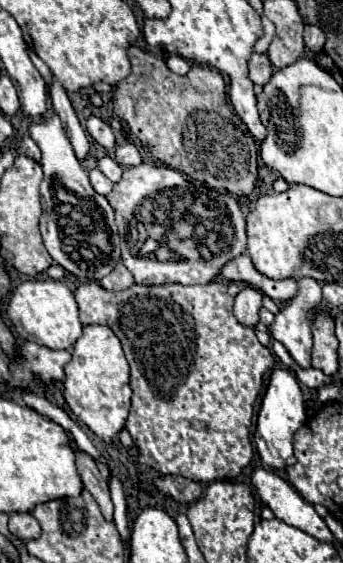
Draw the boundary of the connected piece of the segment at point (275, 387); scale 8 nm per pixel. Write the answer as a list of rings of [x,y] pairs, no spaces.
[[[282,368],[272,370],[253,436],[255,448],[258,448],[258,454],[264,460],[264,464],[284,470],[296,462],[292,452],[292,438],[294,438],[294,432],[304,422],[306,422],[306,408],[304,408],[304,398],[302,398],[298,380],[288,370],[282,370]]]

